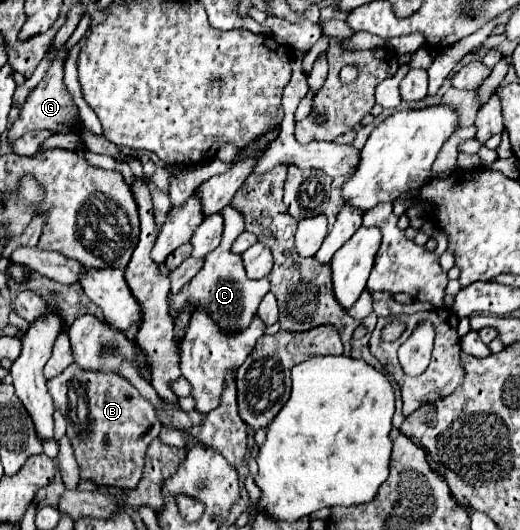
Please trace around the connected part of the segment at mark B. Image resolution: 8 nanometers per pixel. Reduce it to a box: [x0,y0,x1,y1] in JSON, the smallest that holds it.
[47,364,161,488]

